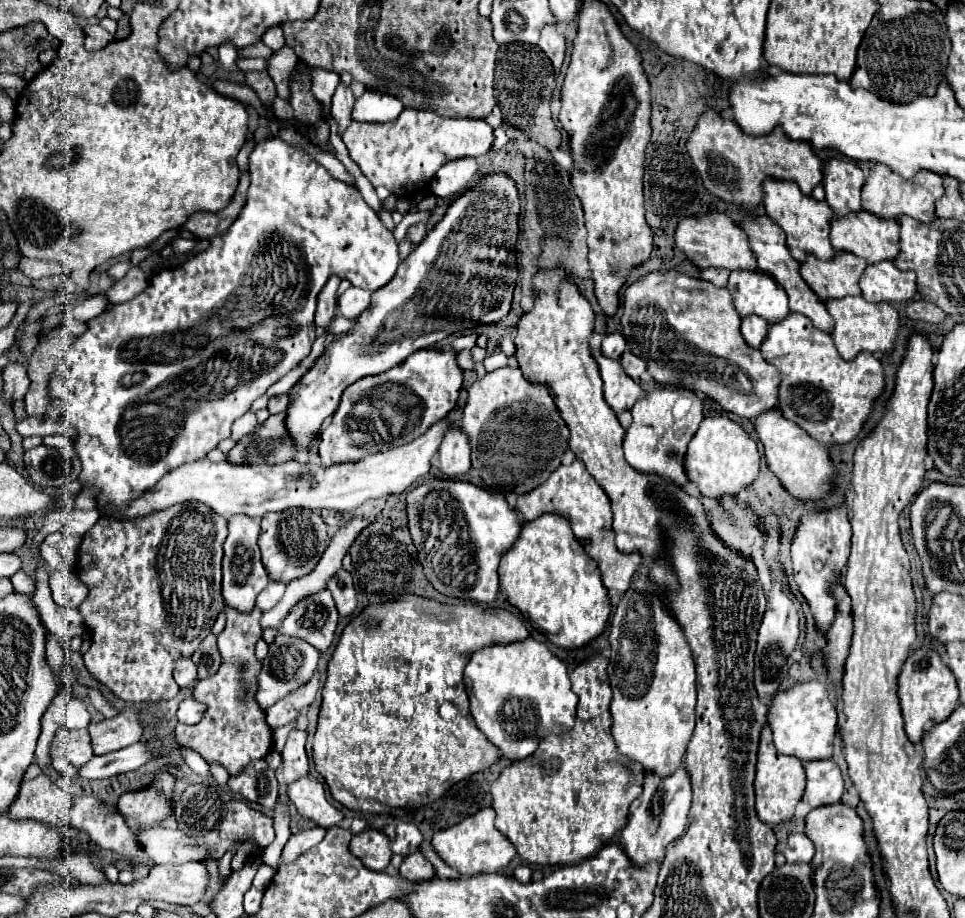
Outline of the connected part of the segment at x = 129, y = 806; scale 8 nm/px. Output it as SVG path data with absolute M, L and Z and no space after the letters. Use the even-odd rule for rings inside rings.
M160 769L154 781L142 789L126 791L120 795L116 809L140 827L162 827L174 811L174 785L176 775Z

